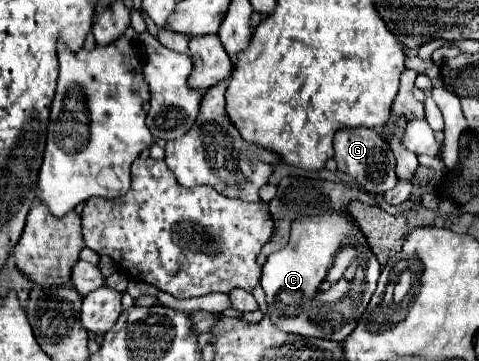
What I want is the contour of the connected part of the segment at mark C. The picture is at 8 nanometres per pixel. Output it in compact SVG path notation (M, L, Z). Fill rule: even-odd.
M323 213L313 219L299 219L291 225L289 245L269 255L267 263L263 265L261 287L265 291L267 315L271 323L275 323L275 327L279 327L285 333L295 333L303 337L323 337L341 343L343 339L347 339L347 335L359 321L361 313L365 311L369 297L377 287L379 271L381 267L375 255L371 255L371 249L367 247L363 233L355 227L355 223L349 219L347 213ZM343 247L357 247L357 257L353 259L349 273L353 273L355 279L367 279L367 281L353 283L345 301L329 305L331 313L317 313L315 307L317 289L325 281L329 267L335 263L335 257Z

